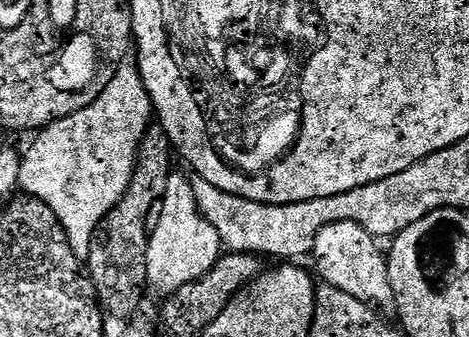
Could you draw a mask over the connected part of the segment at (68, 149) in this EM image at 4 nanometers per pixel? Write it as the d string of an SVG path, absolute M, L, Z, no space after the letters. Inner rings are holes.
M127 57L114 64L109 85L105 85L94 98L78 111L40 130L34 136L35 144L27 152L24 150L19 160L18 190L24 196L39 199L53 209L59 224L65 229L73 253L80 261L89 257L89 245L99 222L115 208L117 201L121 201L125 189L129 189L143 134L153 123L151 98L141 81L139 64L134 58Z

